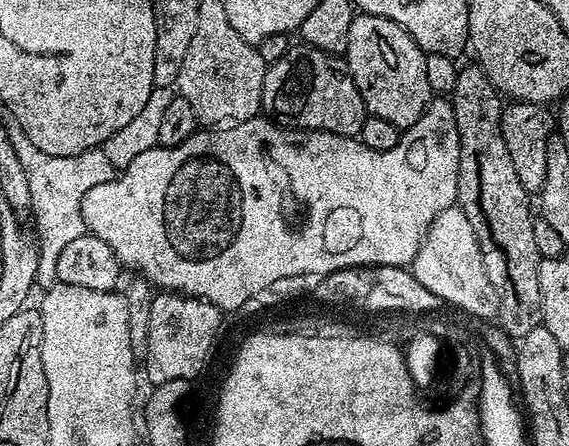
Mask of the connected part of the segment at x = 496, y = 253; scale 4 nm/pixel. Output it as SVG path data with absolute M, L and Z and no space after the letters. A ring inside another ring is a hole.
M477 63L462 65L458 70L456 87L449 94L448 100L454 106L456 127L460 135L460 171L458 172L457 204L468 215L472 227L482 244L482 252L488 262L491 274L496 275L498 287L497 320L502 330L509 337L521 339L536 326L542 324L542 304L540 303L540 275L538 274L539 256L536 251L536 235L534 234L535 214L530 214L531 194L527 193L524 183L516 176L516 167L512 167L512 155L508 155L508 147L502 134L503 98L488 79L488 75Z

